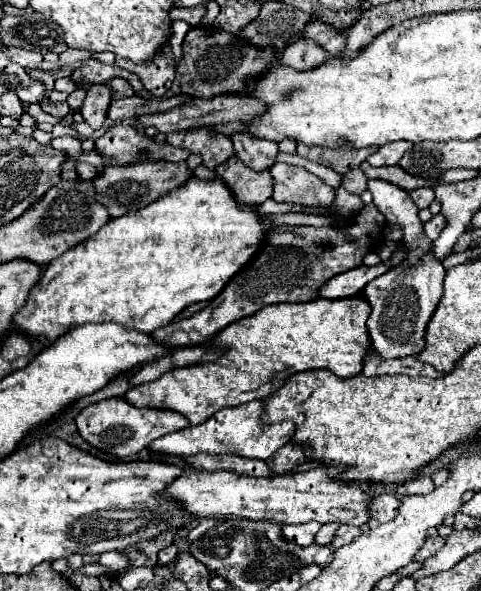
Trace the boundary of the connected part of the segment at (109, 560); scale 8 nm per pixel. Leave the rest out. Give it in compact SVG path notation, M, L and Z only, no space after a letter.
M107 552L107 554L101 554L99 564L107 566L111 570L121 570L121 568L129 566L129 558L125 558L125 554L121 554L121 552Z

